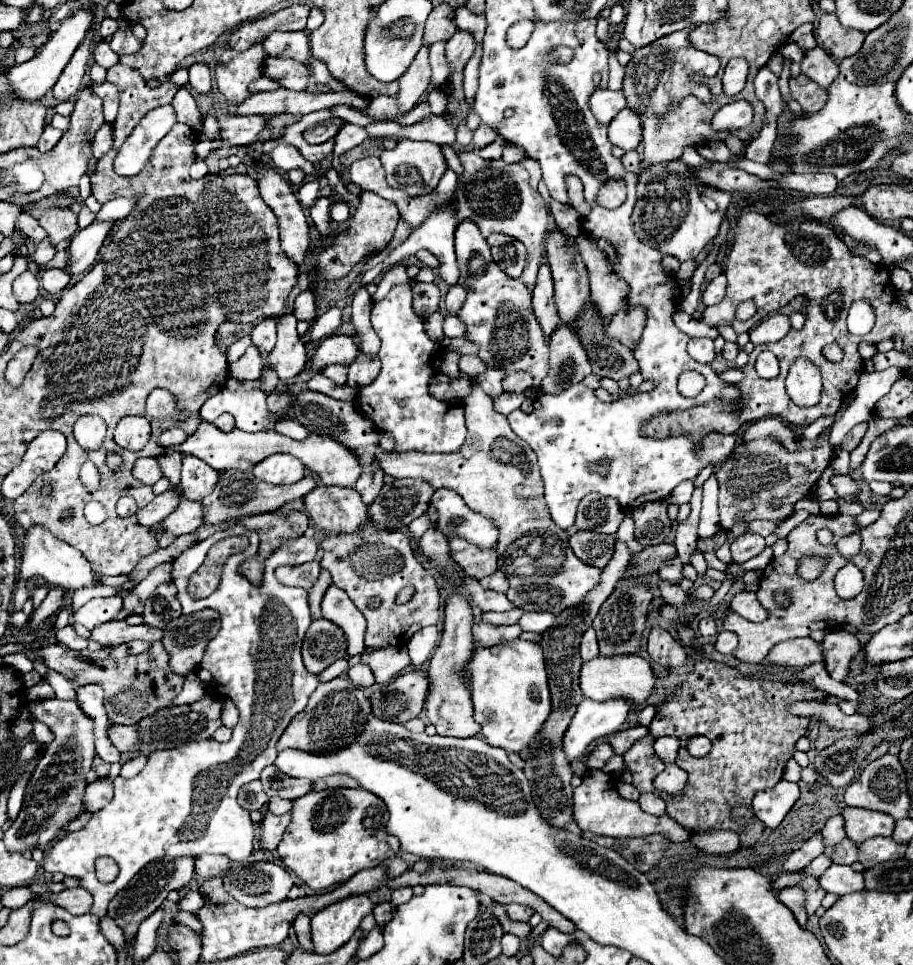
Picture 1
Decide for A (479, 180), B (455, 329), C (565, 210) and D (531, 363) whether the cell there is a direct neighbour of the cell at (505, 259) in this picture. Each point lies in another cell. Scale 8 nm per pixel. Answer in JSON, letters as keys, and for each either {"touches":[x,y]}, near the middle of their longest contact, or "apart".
{"A":{"touches":[516,240]},"B":"apart","C":"apart","D":{"touches":[496,262]}}

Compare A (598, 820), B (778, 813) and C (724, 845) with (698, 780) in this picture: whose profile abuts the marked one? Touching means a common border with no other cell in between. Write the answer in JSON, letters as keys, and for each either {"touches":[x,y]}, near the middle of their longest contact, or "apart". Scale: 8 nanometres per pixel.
{"A":{"touches":[678,824]},"B":{"touches":[764,790]},"C":{"touches":[721,830]}}

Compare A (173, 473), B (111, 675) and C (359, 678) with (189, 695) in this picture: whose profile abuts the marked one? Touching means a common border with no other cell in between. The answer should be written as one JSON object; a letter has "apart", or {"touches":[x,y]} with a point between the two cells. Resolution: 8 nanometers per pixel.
{"A":"apart","B":{"touches":[179,692]},"C":"apart"}

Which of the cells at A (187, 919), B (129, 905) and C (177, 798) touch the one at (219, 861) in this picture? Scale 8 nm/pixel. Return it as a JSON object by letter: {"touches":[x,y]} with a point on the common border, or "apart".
{"A":"apart","B":{"touches":[193,867]},"C":{"touches":[215,853]}}

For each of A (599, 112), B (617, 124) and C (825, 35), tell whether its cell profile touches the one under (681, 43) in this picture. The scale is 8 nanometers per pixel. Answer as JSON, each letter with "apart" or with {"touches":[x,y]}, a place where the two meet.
{"A":{"touches":[624,98]},"B":{"touches":[634,112]},"C":"apart"}

